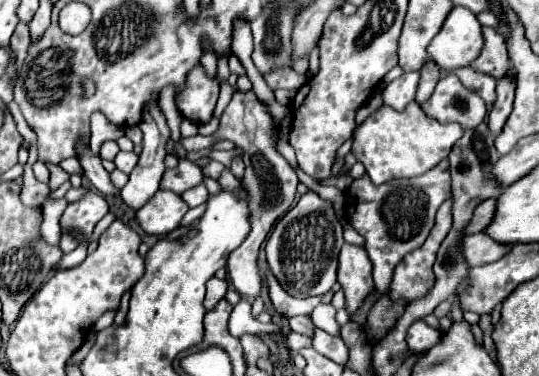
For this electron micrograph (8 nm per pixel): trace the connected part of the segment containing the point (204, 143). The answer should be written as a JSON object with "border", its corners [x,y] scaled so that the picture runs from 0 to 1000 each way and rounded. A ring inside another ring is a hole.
{"border":[[[436,242],[429,258],[429,274],[410,306],[406,343],[391,362],[365,356],[362,362],[336,370],[340,396],[358,402],[358,396],[391,396],[406,375],[429,375],[436,391],[451,396],[451,428],[455,428],[455,508],[462,513],[462,551],[466,551],[466,620],[462,630],[425,678],[425,684],[458,684],[458,689],[421,689],[421,737],[425,753],[447,779],[447,785],[469,785],[473,801],[468,814],[469,843],[477,840],[490,822],[490,809],[482,793],[484,726],[477,715],[477,668],[481,652],[492,641],[495,620],[503,614],[506,593],[525,577],[544,545],[547,513],[555,476],[547,455],[536,444],[529,418],[514,402],[514,322],[499,301],[495,279],[477,263],[469,242]]]}

